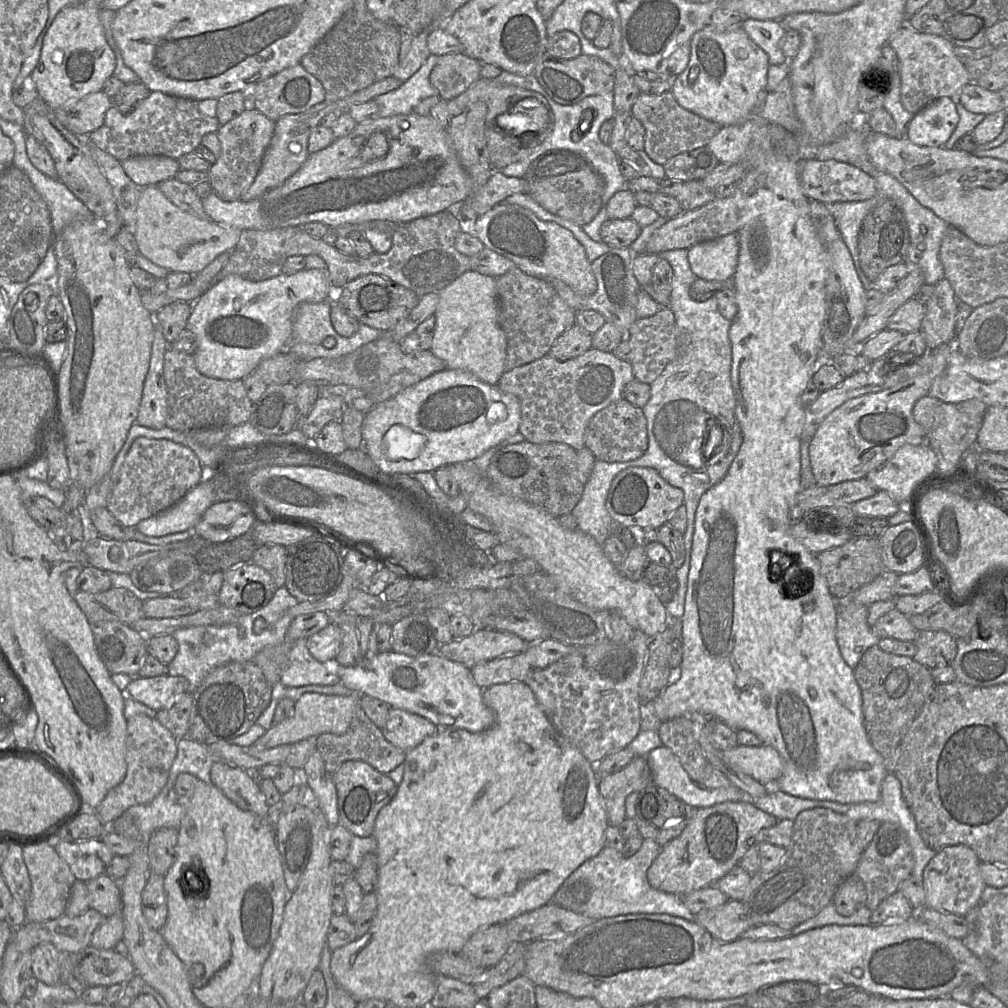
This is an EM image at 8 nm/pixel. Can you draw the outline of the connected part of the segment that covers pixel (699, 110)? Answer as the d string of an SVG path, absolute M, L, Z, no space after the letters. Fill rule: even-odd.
M708 24L692 36L689 64L681 74L676 76L671 92L678 104L704 119L716 122L721 126L741 124L755 116L764 102L767 95L769 66L767 54L750 39L742 27L718 32L711 24ZM694 68L699 69L699 76L694 83L690 83L689 75Z

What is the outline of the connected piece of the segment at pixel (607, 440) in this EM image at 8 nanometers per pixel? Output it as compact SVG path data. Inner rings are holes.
M622 398L598 411L585 430L585 447L594 454L596 460L608 463L639 459L648 448L647 420L643 409Z

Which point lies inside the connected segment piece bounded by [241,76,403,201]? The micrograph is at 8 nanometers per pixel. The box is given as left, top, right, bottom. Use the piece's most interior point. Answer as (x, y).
(288, 150)

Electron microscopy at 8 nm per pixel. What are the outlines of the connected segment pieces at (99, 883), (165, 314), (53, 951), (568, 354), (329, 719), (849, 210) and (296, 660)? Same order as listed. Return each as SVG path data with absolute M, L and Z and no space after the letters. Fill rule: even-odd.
M101 874L86 881L89 895L89 907L100 912L104 917L121 913L122 901L119 883Z
M176 301L164 306L155 315L155 322L161 328L168 343L173 342L186 329L188 318L192 312L192 304Z
M43 942L32 949L32 974L47 985L61 983L59 969L60 951L52 944Z
M575 323L555 340L548 354L558 361L567 361L581 356L591 348L592 334Z
M304 693L295 702L293 715L279 724L272 725L253 746L259 749L271 749L283 744L294 744L304 739L316 738L323 733L343 735L347 732L357 708L360 707L360 698L361 695L357 693L349 696Z
M876 198L865 201L837 202L829 205L836 220L837 228L852 256L856 272L865 290L873 288L872 282L861 269L858 250L858 234L863 219L870 210L878 205Z
M299 639L292 646L288 666L281 675L281 683L286 687L340 683L337 675L330 673L323 663L310 654L306 643L307 639Z

